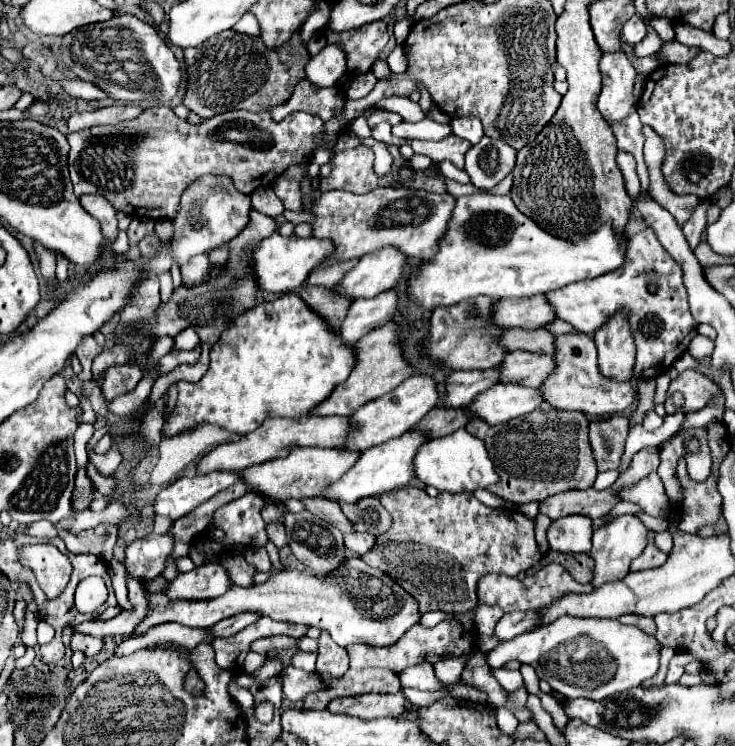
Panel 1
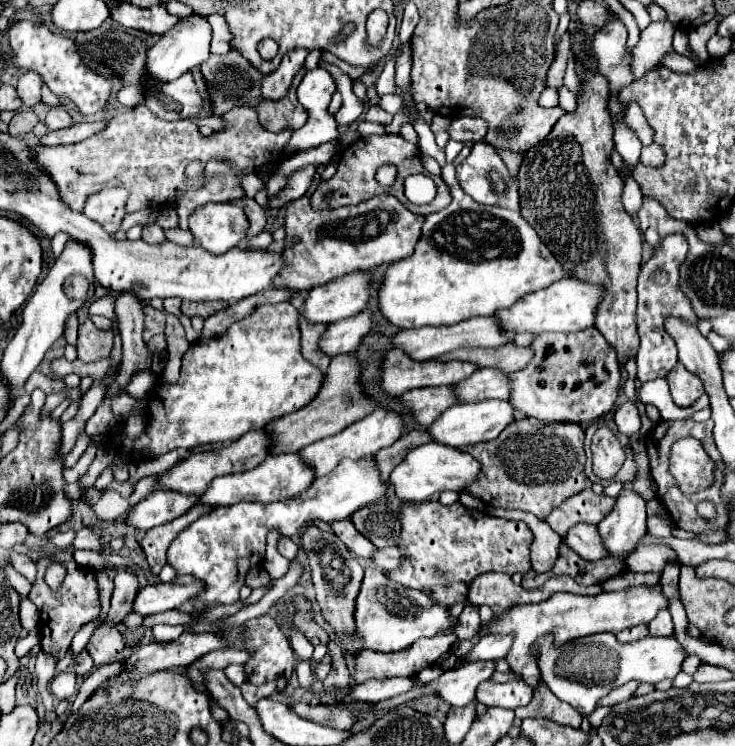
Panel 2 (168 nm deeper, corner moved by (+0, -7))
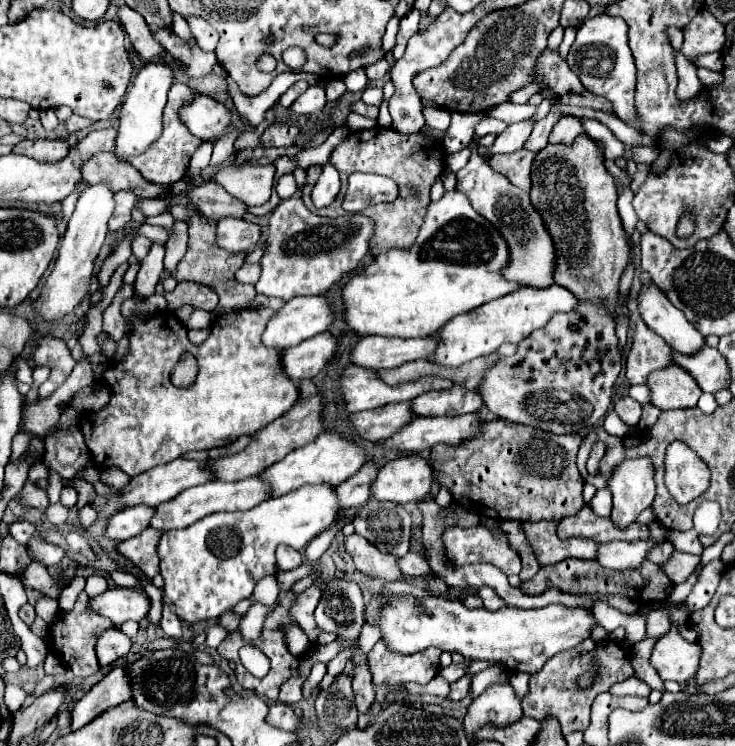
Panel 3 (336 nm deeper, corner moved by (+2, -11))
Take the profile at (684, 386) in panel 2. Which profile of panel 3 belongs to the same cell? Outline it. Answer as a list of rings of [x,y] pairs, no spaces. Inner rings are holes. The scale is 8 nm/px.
[[[671,364],[671,368],[651,372],[647,386],[651,390],[651,404],[655,404],[659,410],[691,408],[697,406],[701,396],[697,382],[691,380],[691,376],[687,376],[687,372],[675,364]]]

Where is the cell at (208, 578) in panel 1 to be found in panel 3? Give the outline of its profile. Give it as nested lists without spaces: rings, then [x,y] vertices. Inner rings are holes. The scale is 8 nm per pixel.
[[[107,588],[103,594],[89,598],[89,610],[109,618],[117,626],[127,620],[139,622],[149,612],[149,596],[133,588]]]

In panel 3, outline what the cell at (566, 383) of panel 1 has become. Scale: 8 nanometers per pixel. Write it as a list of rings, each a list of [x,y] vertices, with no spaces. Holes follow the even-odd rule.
[[[579,300],[575,312],[555,314],[547,328],[523,338],[513,356],[489,364],[477,392],[497,418],[553,434],[583,434],[581,430],[595,426],[611,404],[613,384],[621,372],[617,342],[615,320],[607,308]]]

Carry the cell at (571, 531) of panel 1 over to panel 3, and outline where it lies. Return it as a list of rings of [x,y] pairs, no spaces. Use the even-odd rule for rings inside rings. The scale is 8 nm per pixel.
[[[653,522],[649,528],[651,538],[633,540],[633,542],[607,542],[599,546],[597,560],[601,566],[611,570],[637,570],[645,562],[647,554],[667,538],[667,530],[659,522]]]

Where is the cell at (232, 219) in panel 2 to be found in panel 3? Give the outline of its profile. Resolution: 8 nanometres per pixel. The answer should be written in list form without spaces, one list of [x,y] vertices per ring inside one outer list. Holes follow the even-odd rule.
[[[223,218],[217,222],[217,244],[229,252],[251,252],[261,240],[261,226],[243,218]]]

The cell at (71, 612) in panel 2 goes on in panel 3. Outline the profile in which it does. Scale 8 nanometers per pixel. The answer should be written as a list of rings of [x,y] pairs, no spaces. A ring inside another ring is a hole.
[[[85,592],[79,594],[75,608],[69,614],[59,614],[55,624],[49,630],[49,638],[51,638],[51,646],[53,650],[59,654],[59,658],[71,668],[71,672],[79,678],[87,678],[91,674],[99,672],[99,660],[95,656],[95,640],[107,630],[107,628],[117,628],[111,620],[105,620],[99,614],[91,614],[87,610],[87,602],[89,596]]]

